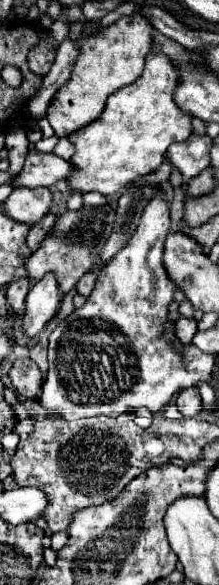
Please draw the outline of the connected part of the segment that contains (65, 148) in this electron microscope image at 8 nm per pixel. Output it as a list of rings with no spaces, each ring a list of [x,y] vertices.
[[[59,138],[59,142],[55,144],[55,148],[51,150],[55,156],[61,156],[61,158],[65,158],[65,160],[69,160],[71,156],[73,156],[73,152],[75,152],[75,148],[71,148],[71,142],[67,140],[67,138]]]

